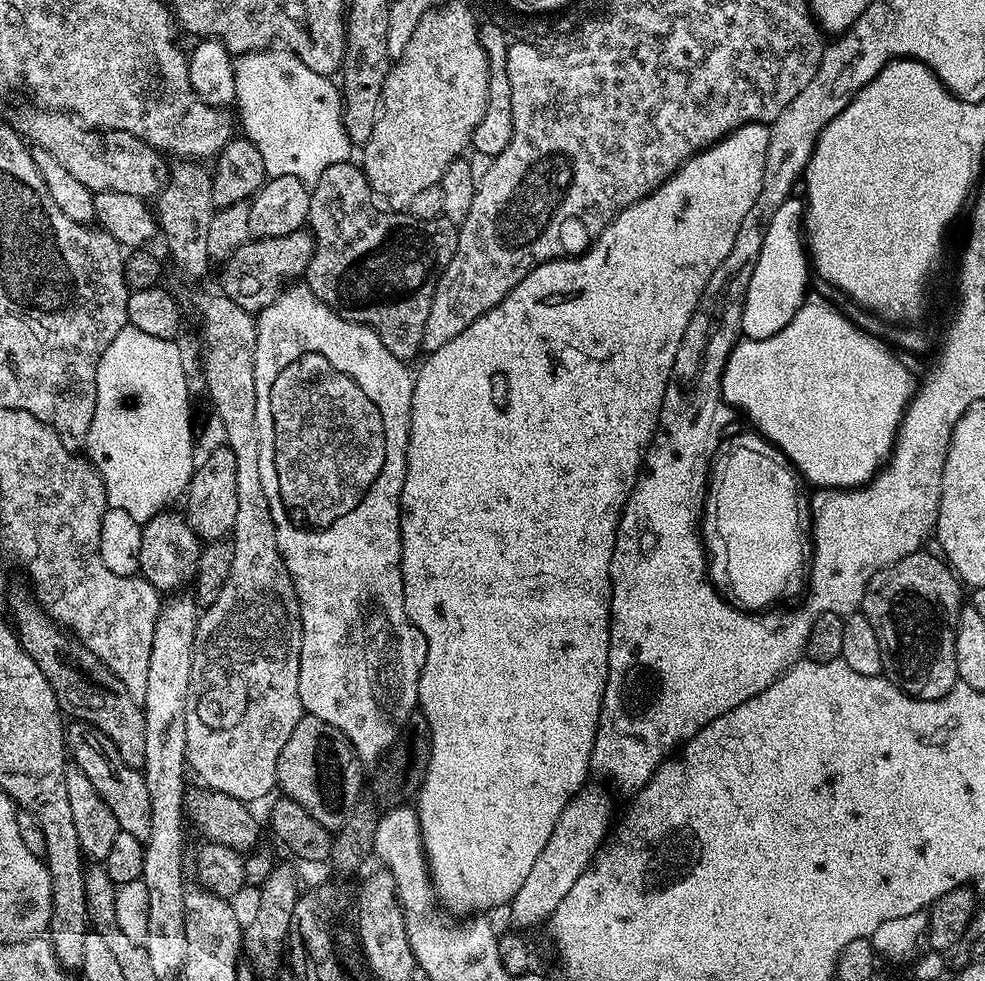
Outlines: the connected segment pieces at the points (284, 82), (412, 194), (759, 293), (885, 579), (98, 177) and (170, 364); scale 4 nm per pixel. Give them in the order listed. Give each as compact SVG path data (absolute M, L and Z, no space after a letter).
M267 46L259 51L237 55L234 63L235 107L240 108L238 124L244 127L243 135L262 154L269 177L289 176L305 182L314 182L324 171L335 164L343 164L354 152L354 145L344 129L341 91L332 85L333 81L322 74L314 74L302 58L285 46Z
M444 2L427 12L422 22L418 22L418 30L414 30L414 38L410 38L404 53L389 67L380 117L374 134L370 134L370 142L362 145L362 167L373 197L377 201L385 200L389 209L404 210L426 186L439 184L450 162L461 159L464 148L466 152L471 145L474 130L488 108L491 91L488 55L477 37L473 9L467 3Z
M788 197L786 202L778 206L768 223L763 234L761 253L758 262L755 263L754 275L750 278L750 286L747 287L747 294L744 296L740 329L745 339L761 340L777 333L794 318L794 314L805 303L808 272L810 276L808 256L802 237L805 207L801 197Z
M914 551L906 558L876 572L864 591L862 611L870 626L874 626L874 634L878 634L878 646L882 650L884 663L883 675L887 680L917 700L937 700L945 696L958 682L954 638L962 607L962 581L952 571L947 560L924 551Z
M39 107L24 108L16 117L11 117L10 123L25 141L31 142L35 147L46 150L82 182L82 186L89 188L93 194L97 192L117 192L118 194L134 194L145 198L159 196L165 184L168 183L169 165L164 165L165 160L161 153L142 142L134 134L129 132L102 132L93 130L80 123L75 116L66 112L52 112L41 110Z
M125 326L116 335L114 342L110 342L110 346L106 346L96 371L96 405L86 441L86 456L102 478L109 508L126 510L126 514L130 514L130 518L134 518L141 525L157 516L159 512L165 511L171 505L168 504L171 500L176 500L179 496L181 499L187 493L188 483L192 481L192 473L198 463L196 452L192 449L192 412L188 409L188 376L184 373L184 356L180 353L178 345L176 340L153 338L151 334L142 334L142 330Z

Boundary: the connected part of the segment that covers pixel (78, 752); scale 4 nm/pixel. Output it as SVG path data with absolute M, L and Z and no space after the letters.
M72 722L67 725L66 752L71 759L72 756L76 759L73 761L78 762L78 766L84 771L86 778L90 778L97 796L100 797L102 802L106 802L110 814L114 814L117 829L126 834L134 834L134 838L139 840L147 840L150 834L150 790L146 790L143 771L124 764L114 746L114 742L110 742L110 738L106 738L106 734L102 734L96 728L91 728L89 724L83 722Z

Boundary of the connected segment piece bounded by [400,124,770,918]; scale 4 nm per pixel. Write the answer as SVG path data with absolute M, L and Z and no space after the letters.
M747 124L734 130L717 144L705 148L703 152L697 152L661 188L619 212L612 223L605 226L604 233L593 242L587 252L571 258L539 264L533 272L526 274L526 278L522 278L522 282L518 282L518 286L514 286L514 290L510 290L510 294L501 304L494 306L486 314L482 314L482 318L470 322L470 326L466 326L466 330L462 330L462 334L458 334L458 338L450 338L450 342L446 342L446 346L431 353L427 357L429 360L421 366L420 372L418 368L415 373L412 386L412 417L408 431L406 478L400 495L400 537L402 538L400 569L404 579L406 614L412 627L420 633L424 647L424 666L420 669L420 681L418 682L418 708L424 713L426 722L432 731L430 741L432 749L428 755L428 765L418 785L418 791L415 793L417 796L414 807L420 823L424 857L428 859L428 872L432 875L432 886L438 893L441 905L457 917L460 915L460 918L468 918L473 914L488 914L484 912L498 907L499 904L508 906L511 903L515 894L521 889L527 874L533 869L534 858L538 858L538 854L542 854L542 850L546 847L546 842L550 842L550 834L554 834L554 826L558 822L562 810L567 806L569 800L585 787L587 780L584 779L588 776L588 767L593 767L594 764L592 743L596 740L596 731L600 721L600 703L608 677L608 621L612 614L610 566L612 565L612 551L616 541L616 527L620 521L620 511L628 503L630 494L636 485L636 479L640 477L640 467L644 464L644 453L648 451L652 435L656 432L656 424L660 421L660 411L668 379L672 377L674 358L678 354L678 346L682 346L682 334L686 334L686 326L690 326L690 318L698 306L700 296L706 290L706 282L710 282L710 274L714 274L714 270L718 270L718 262L723 262L726 254L730 254L730 249L734 246L734 238L738 238L738 226L742 226L742 218L746 218L750 206L754 206L754 198L758 198L758 194L762 194L762 178L766 170L766 150L769 146L769 125Z

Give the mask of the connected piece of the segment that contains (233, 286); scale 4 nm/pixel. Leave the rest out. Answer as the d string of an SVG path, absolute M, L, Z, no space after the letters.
M308 230L282 234L282 238L249 239L221 267L225 268L220 272L219 287L223 295L230 298L230 302L238 302L242 310L259 314L266 306L274 303L285 288L307 273L315 249L316 244Z

